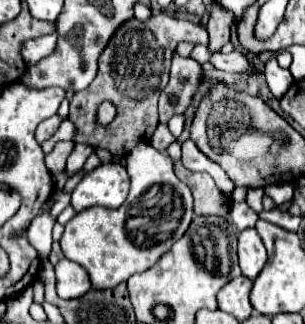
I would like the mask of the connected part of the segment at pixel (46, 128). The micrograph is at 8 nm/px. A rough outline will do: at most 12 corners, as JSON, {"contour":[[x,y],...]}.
{"contour":[[49,117],[37,127],[37,139],[45,141],[57,131],[61,117]]}

